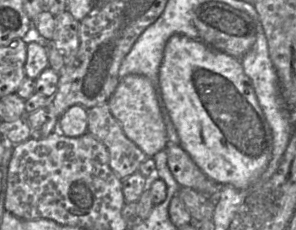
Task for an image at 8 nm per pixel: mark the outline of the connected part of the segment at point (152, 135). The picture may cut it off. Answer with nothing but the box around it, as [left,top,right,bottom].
[107,74,169,157]

